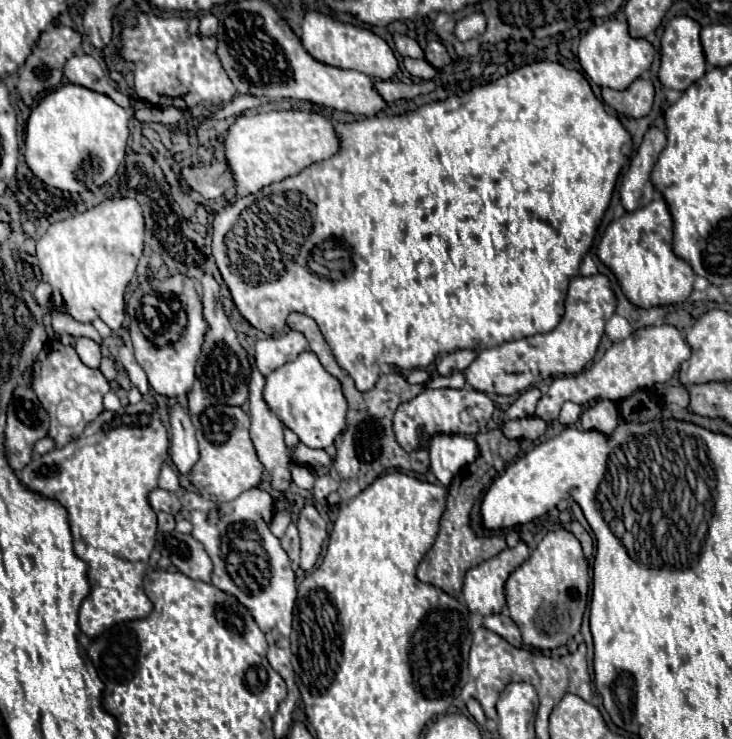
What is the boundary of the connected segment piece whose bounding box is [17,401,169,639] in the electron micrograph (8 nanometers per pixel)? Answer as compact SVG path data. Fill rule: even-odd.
M139 401L137 405L121 407L115 413L101 413L91 421L81 437L67 443L63 449L53 449L45 455L35 455L29 465L25 465L17 477L33 493L41 497L55 499L67 509L69 527L73 533L75 555L87 563L87 577L91 585L89 597L79 609L79 627L89 637L95 639L117 623L145 619L153 605L143 591L143 575L149 563L149 555L155 545L157 515L153 513L147 495L157 487L157 477L161 465L167 461L169 453L167 431L153 409L151 403Z

